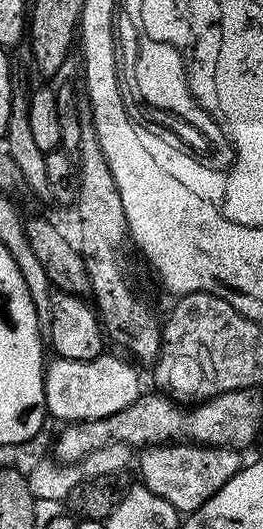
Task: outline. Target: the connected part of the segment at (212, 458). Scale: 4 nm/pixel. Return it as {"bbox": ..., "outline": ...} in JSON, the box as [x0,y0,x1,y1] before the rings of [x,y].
{"bbox":[140,444,243,512],"outline":[[[196,444],[147,446],[140,451],[140,454],[140,481],[148,490],[155,492],[155,496],[163,496],[163,500],[167,500],[167,504],[171,504],[179,512],[190,509],[189,482],[198,482],[201,486],[216,488],[231,480],[231,476],[240,474],[243,469],[242,455],[238,451],[202,448]]]}

